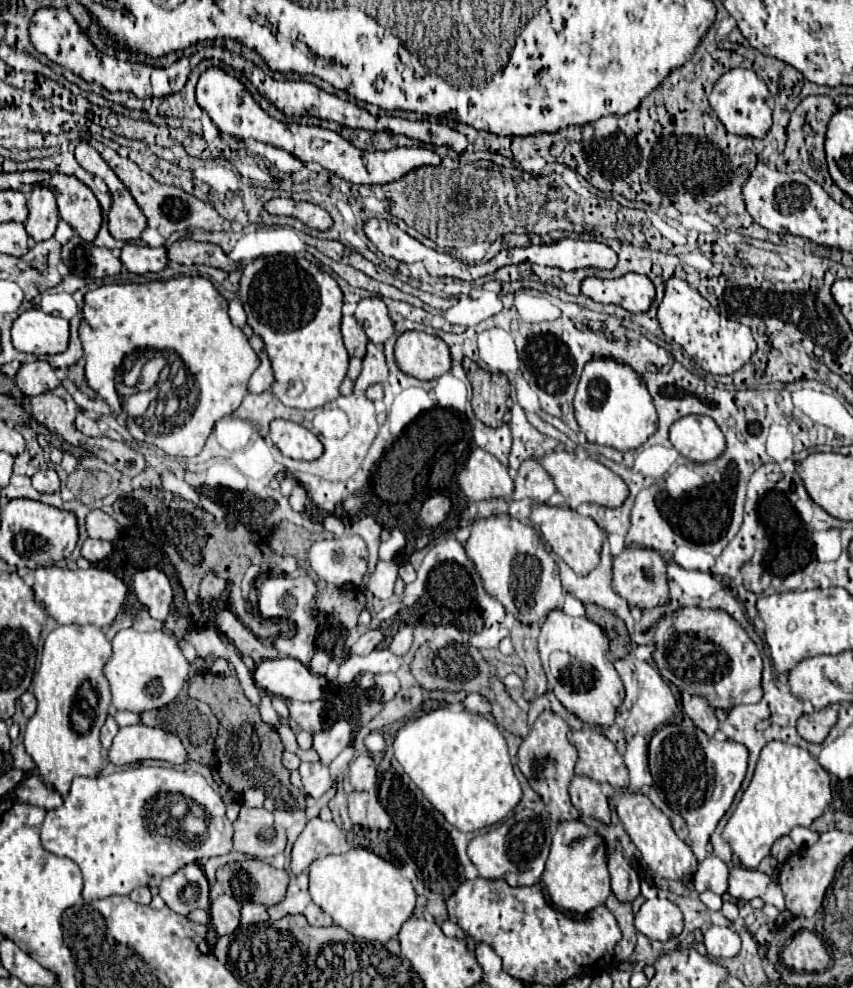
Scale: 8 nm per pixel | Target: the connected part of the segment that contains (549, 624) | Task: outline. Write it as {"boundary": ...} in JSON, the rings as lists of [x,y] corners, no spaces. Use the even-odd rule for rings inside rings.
{"boundary":[[[553,611],[547,615],[541,627],[539,655],[543,661],[543,671],[547,675],[549,689],[555,693],[555,697],[569,713],[579,717],[583,723],[599,725],[603,729],[613,725],[617,709],[623,703],[625,689],[621,677],[613,667],[609,653],[609,639],[601,631],[601,627],[597,627],[587,617],[569,617],[563,611]],[[555,651],[565,655],[559,657],[559,665],[551,665],[549,661],[549,657]]]}

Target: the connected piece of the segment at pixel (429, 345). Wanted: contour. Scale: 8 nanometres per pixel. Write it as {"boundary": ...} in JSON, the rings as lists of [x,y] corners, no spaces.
{"boundary":[[[405,331],[395,343],[397,367],[421,381],[433,381],[451,369],[449,347],[423,331]]]}

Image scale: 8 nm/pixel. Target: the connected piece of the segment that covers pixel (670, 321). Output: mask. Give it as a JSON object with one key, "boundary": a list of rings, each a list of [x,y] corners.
{"boundary":[[[681,279],[667,281],[665,297],[659,305],[657,319],[665,337],[679,343],[683,351],[697,361],[699,367],[713,375],[729,375],[741,369],[757,349],[757,343],[747,325],[727,319],[725,316],[719,317],[711,303]]]}

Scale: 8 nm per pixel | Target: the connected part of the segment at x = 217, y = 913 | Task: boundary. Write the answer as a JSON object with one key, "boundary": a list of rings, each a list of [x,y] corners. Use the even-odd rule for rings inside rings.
{"boundary":[[[221,895],[211,901],[211,925],[215,927],[217,935],[229,935],[239,927],[239,903],[229,897]]]}

